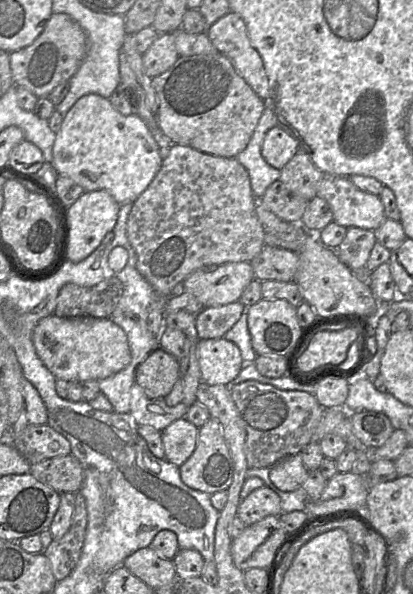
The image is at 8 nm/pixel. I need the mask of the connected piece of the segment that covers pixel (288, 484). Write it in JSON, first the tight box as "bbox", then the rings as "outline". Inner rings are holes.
{"bbox":[269,454,307,492],"outline":[[[295,454],[270,467],[269,478],[279,490],[292,492],[302,487],[307,474],[300,454]]]}

